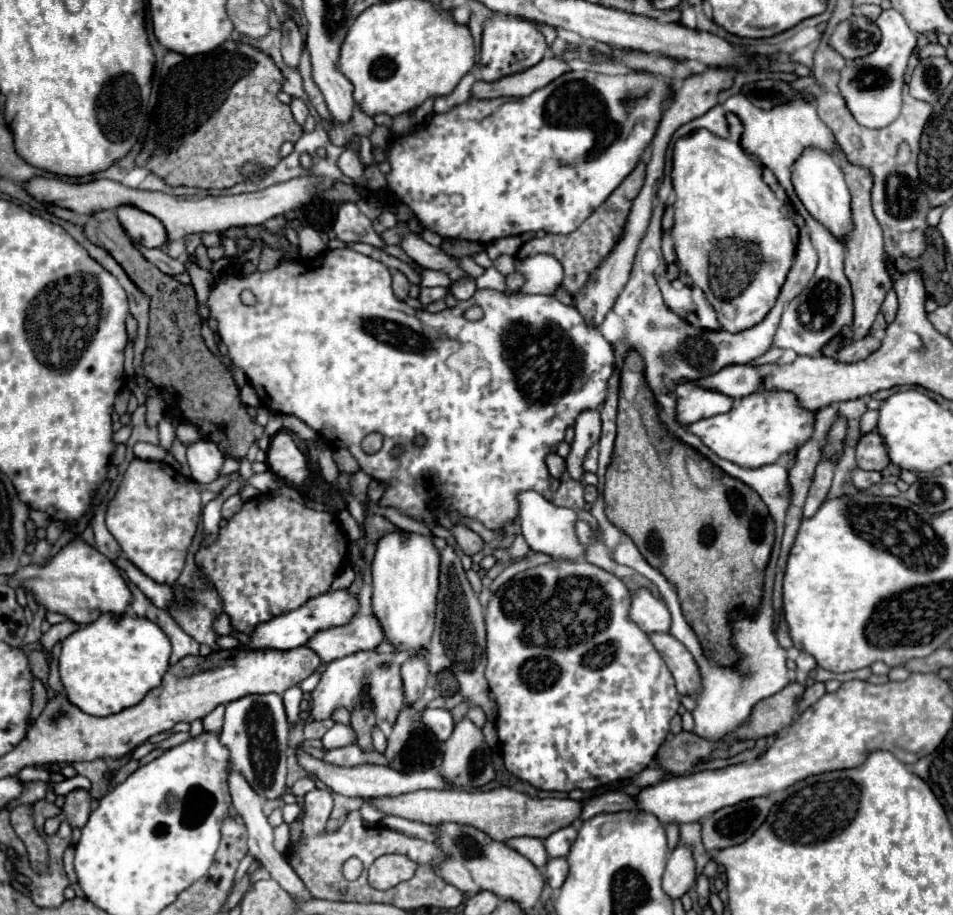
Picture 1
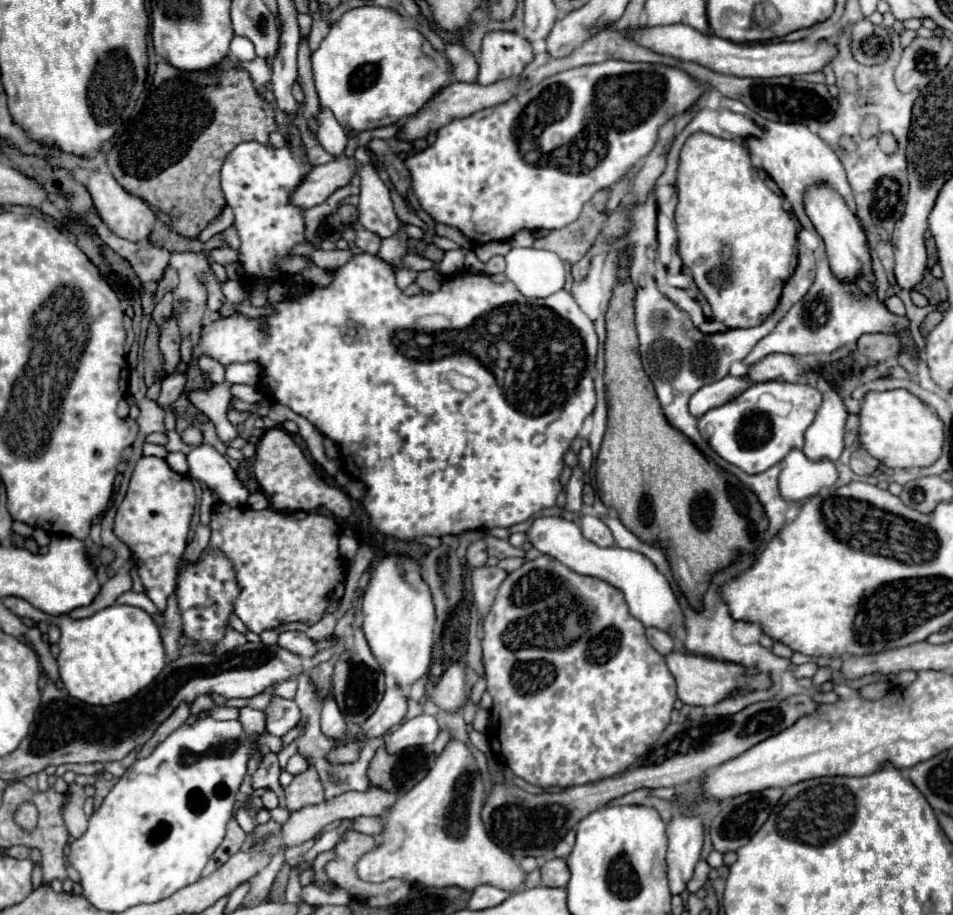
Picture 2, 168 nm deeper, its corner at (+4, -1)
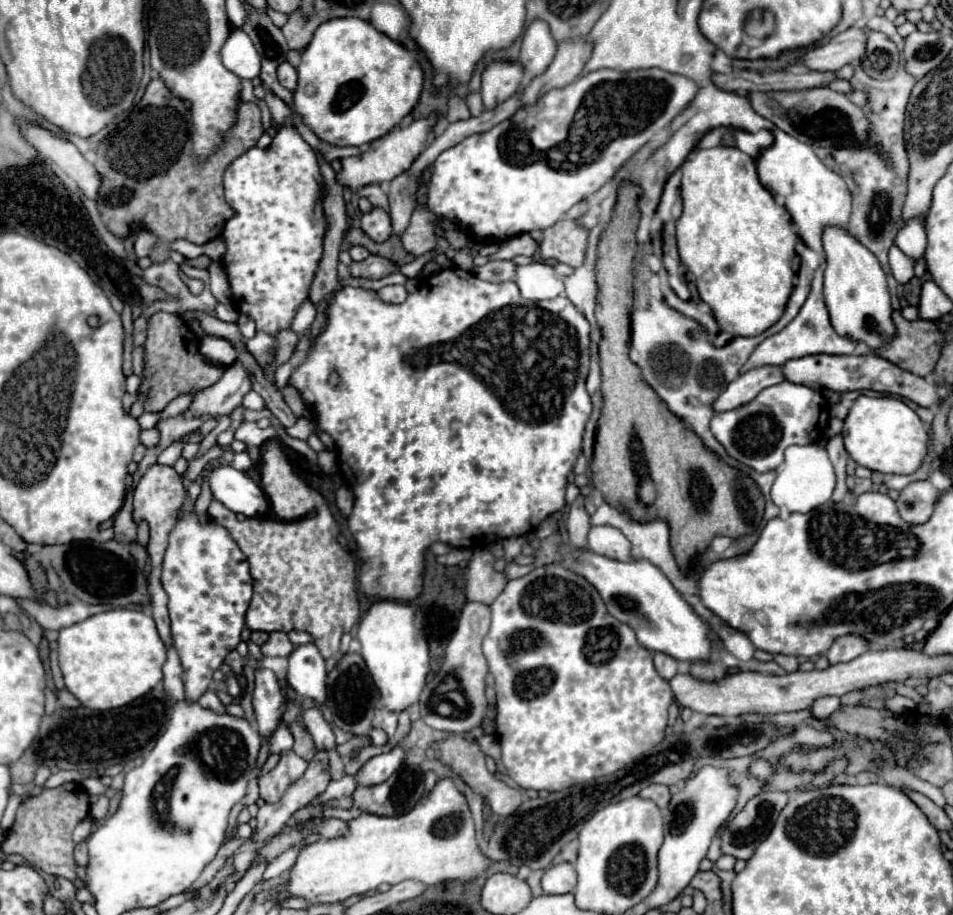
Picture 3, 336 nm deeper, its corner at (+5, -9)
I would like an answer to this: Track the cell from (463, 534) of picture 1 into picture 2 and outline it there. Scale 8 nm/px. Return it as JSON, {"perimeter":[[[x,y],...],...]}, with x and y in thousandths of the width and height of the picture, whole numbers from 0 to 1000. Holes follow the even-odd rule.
{"perimeter":[[[504,589],[504,591],[497,591],[491,602],[489,602],[489,611],[491,611],[491,617],[493,620],[508,620],[510,613],[512,613],[512,604],[510,604],[510,593]]]}

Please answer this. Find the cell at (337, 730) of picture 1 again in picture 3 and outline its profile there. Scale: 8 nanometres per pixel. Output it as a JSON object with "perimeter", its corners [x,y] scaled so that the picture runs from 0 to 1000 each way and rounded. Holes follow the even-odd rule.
{"perimeter":[[[328,703],[314,705],[310,711],[303,716],[303,749],[310,753],[314,762],[328,764],[333,773],[341,768],[341,720],[333,711]]]}

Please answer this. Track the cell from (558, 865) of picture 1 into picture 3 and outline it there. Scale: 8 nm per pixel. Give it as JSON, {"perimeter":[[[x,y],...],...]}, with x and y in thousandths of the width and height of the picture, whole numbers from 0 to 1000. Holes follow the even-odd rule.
{"perimeter":[[[584,943],[570,954],[568,969],[572,976],[599,976],[603,972],[605,956],[599,943]]]}

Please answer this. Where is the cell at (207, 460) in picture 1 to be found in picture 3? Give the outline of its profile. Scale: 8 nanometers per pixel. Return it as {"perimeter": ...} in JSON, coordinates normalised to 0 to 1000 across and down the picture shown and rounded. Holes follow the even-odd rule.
{"perimeter":[[[228,510],[215,517],[224,545],[234,550],[244,561],[270,565],[280,558],[280,545],[274,532],[257,517],[244,510]]]}

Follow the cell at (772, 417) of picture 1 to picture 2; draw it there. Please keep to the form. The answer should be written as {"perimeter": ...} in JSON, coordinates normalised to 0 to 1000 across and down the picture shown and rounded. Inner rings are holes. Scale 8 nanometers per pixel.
{"perimeter":[[[791,419],[774,436],[739,451],[732,458],[732,469],[758,502],[783,517],[800,517],[818,506],[829,491],[844,489],[844,473],[860,443],[863,430],[848,419]]]}

